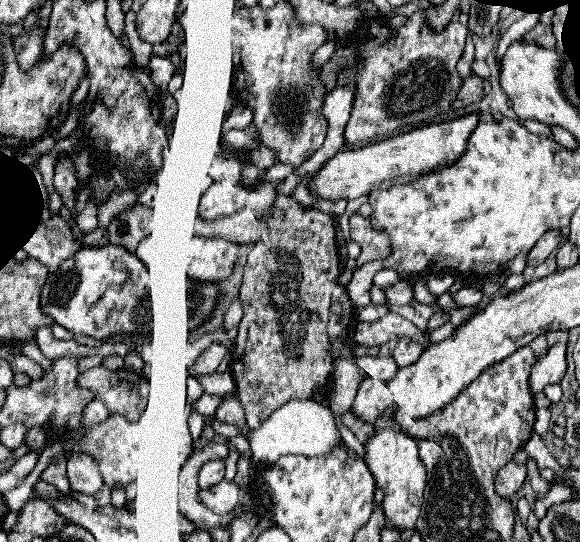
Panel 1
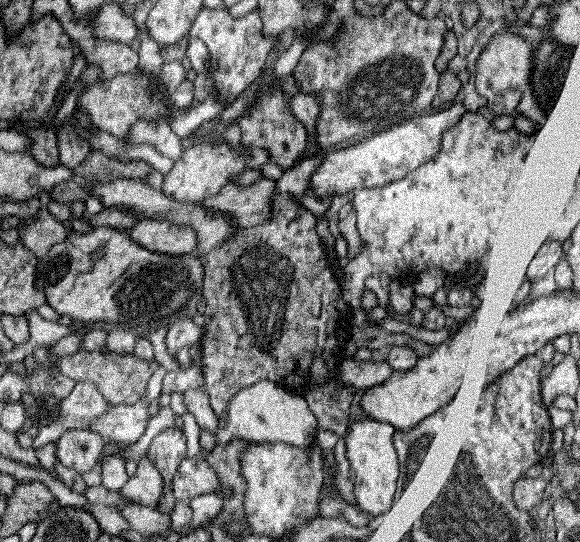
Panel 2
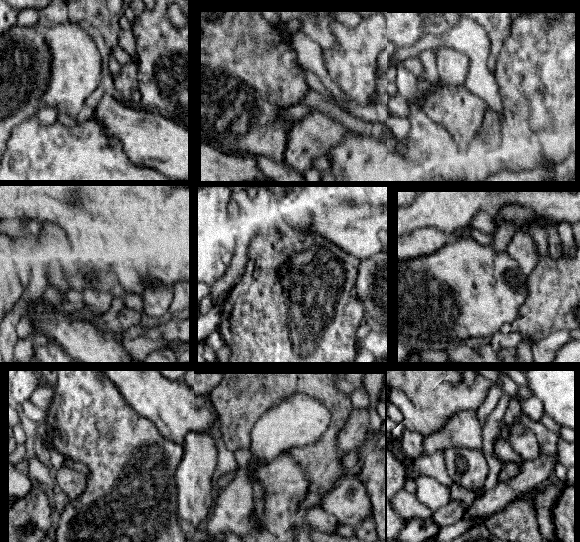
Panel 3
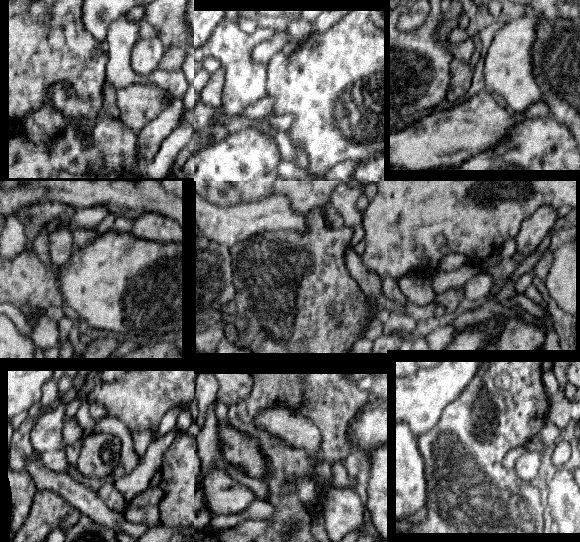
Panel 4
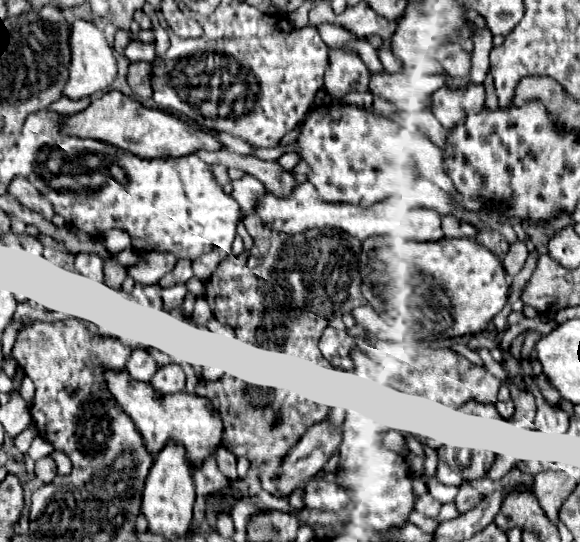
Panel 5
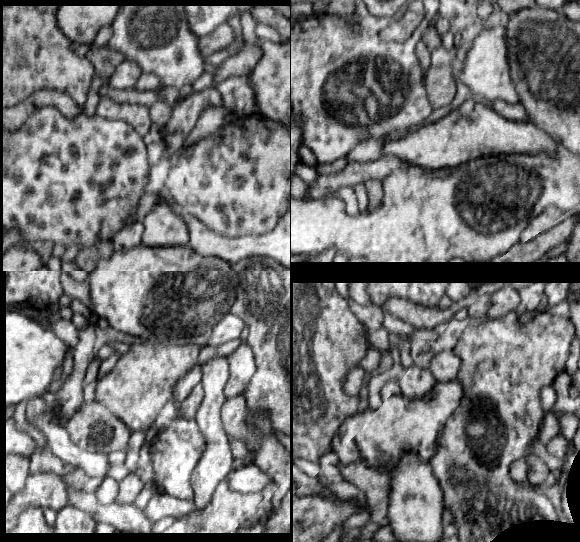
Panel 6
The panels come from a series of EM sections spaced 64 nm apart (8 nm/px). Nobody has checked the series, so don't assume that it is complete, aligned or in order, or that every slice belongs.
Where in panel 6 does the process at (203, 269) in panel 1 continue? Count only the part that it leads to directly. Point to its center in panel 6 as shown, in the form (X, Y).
(163, 228)

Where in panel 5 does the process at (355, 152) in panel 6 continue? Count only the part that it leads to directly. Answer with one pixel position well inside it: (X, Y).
(234, 145)

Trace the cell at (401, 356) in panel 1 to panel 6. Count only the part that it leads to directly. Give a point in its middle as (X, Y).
(445, 365)

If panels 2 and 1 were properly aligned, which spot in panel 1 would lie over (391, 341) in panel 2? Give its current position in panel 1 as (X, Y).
(399, 335)

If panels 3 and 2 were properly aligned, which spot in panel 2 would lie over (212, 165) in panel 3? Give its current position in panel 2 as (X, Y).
(373, 155)

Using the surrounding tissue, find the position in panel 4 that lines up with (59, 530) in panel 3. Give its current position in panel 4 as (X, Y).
(536, 517)

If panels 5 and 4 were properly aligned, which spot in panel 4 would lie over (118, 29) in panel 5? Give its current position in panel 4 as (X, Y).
(476, 27)

